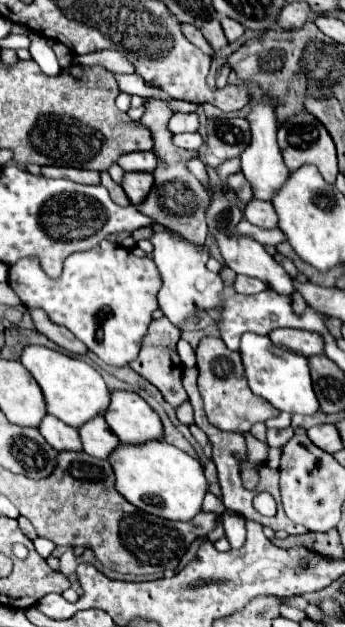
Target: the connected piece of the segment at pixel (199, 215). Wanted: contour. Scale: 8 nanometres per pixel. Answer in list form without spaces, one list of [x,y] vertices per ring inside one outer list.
[[[147,98],[145,114],[143,114],[141,122],[153,132],[153,140],[155,140],[153,154],[157,156],[157,160],[161,160],[161,166],[155,170],[155,184],[153,184],[151,192],[135,208],[141,210],[141,214],[153,218],[153,222],[183,234],[183,238],[187,238],[189,242],[203,244],[205,236],[207,236],[205,208],[209,208],[209,194],[205,192],[203,184],[185,166],[185,162],[191,156],[197,156],[197,152],[181,150],[181,148],[173,146],[173,142],[171,142],[171,132],[167,130],[167,122],[169,122],[171,116],[173,116],[173,112],[171,112],[167,102],[155,100],[155,98]]]

